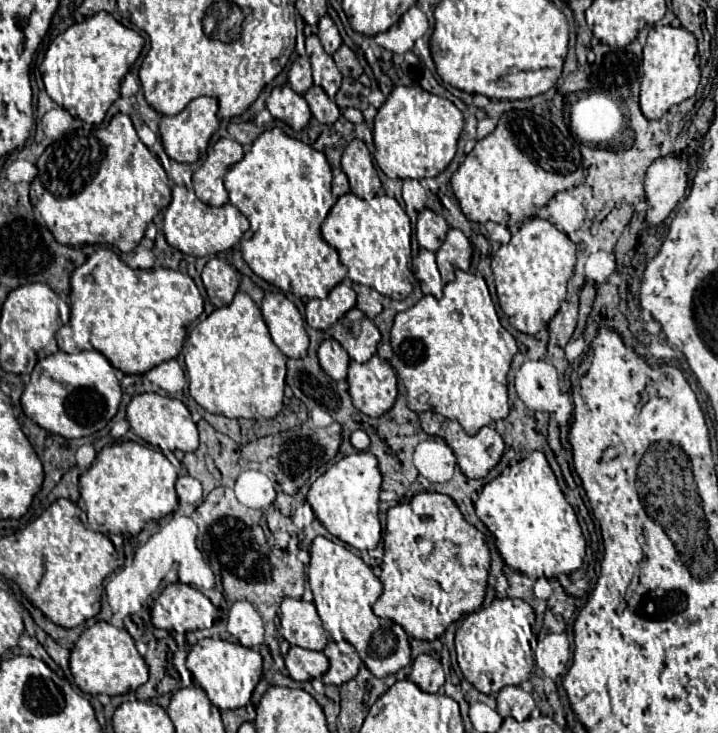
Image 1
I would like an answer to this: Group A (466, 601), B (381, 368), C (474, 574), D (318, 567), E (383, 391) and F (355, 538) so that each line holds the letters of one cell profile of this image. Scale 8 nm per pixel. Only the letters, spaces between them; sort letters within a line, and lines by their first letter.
A C
B E
D
F

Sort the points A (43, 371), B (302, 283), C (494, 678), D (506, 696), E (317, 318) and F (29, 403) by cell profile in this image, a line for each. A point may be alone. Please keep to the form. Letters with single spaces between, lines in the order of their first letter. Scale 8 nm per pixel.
A F
B
C
D
E

